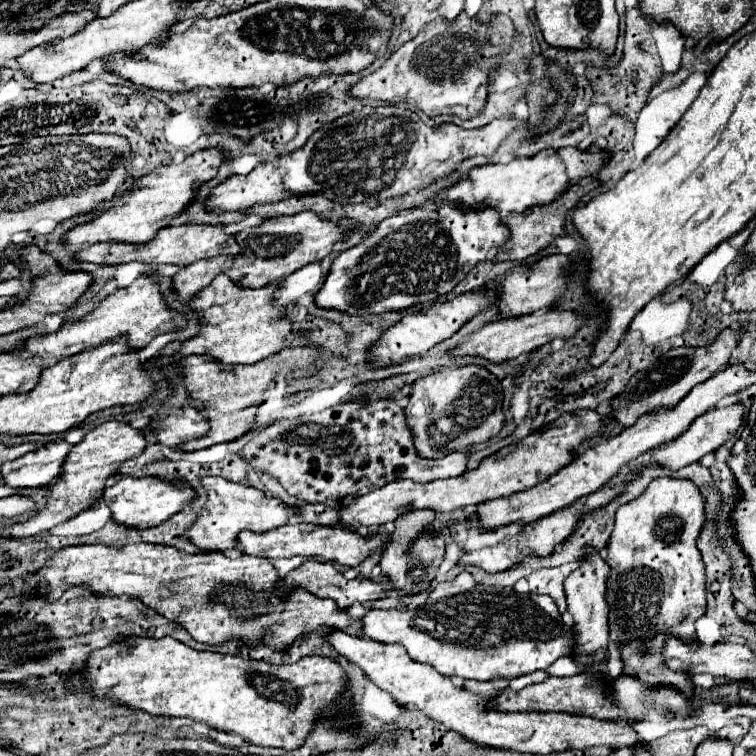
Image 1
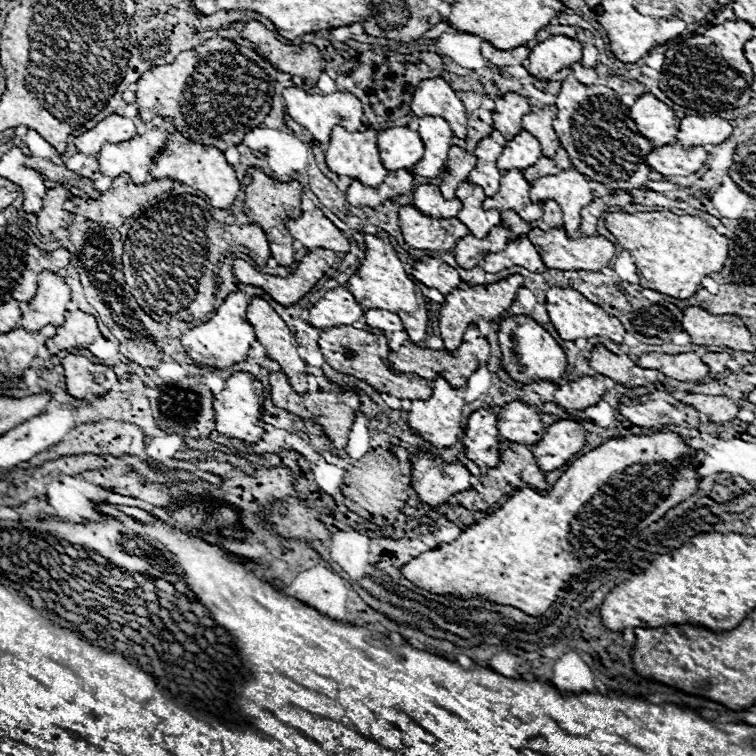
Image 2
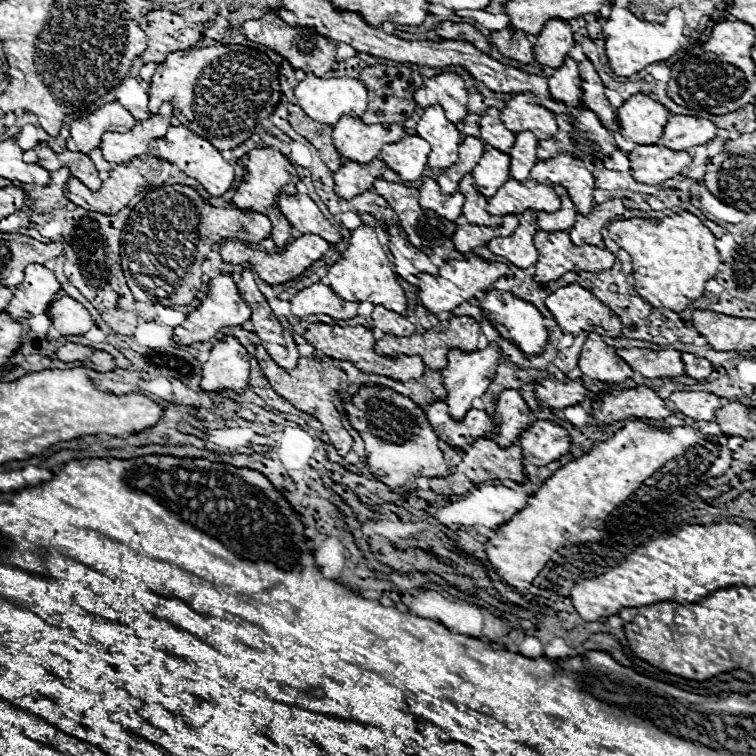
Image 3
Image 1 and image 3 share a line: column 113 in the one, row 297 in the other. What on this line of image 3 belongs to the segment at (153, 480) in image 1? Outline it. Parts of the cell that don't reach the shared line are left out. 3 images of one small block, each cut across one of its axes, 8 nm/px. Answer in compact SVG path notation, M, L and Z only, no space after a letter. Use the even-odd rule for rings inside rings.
M488 290L480 308L484 310L484 316L492 322L492 324L502 324L506 328L506 336L510 342L514 342L526 356L538 356L546 350L548 346L548 330L542 322L542 314L538 312L536 306L532 306L530 302L516 298L510 292L502 292L502 290Z

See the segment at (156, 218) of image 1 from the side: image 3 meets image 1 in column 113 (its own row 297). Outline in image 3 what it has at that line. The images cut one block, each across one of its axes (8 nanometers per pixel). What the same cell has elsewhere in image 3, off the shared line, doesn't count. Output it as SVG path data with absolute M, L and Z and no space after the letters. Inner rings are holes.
M220 274L218 278L208 282L208 292L202 304L188 314L186 322L182 326L174 328L174 342L178 344L194 344L194 342L208 342L212 336L216 336L226 326L242 326L246 320L250 320L250 306L242 300L234 280L230 274Z

